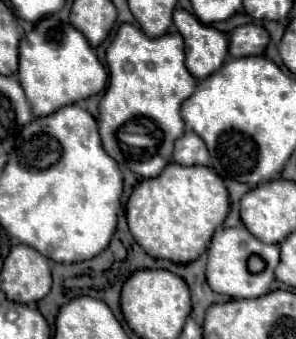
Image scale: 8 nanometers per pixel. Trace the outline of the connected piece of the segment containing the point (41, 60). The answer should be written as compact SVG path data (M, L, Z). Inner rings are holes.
M43 19L19 43L19 83L27 95L33 115L41 117L103 91L107 71L81 31L71 23Z

